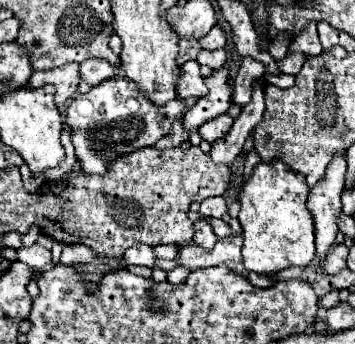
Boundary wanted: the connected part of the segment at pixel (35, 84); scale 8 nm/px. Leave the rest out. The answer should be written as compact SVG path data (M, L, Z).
M65 64L53 70L43 70L43 72L33 72L29 86L31 88L39 88L45 84L53 84L57 88L55 94L55 104L63 106L67 100L71 100L77 94L77 86L81 82L79 76L79 64Z

